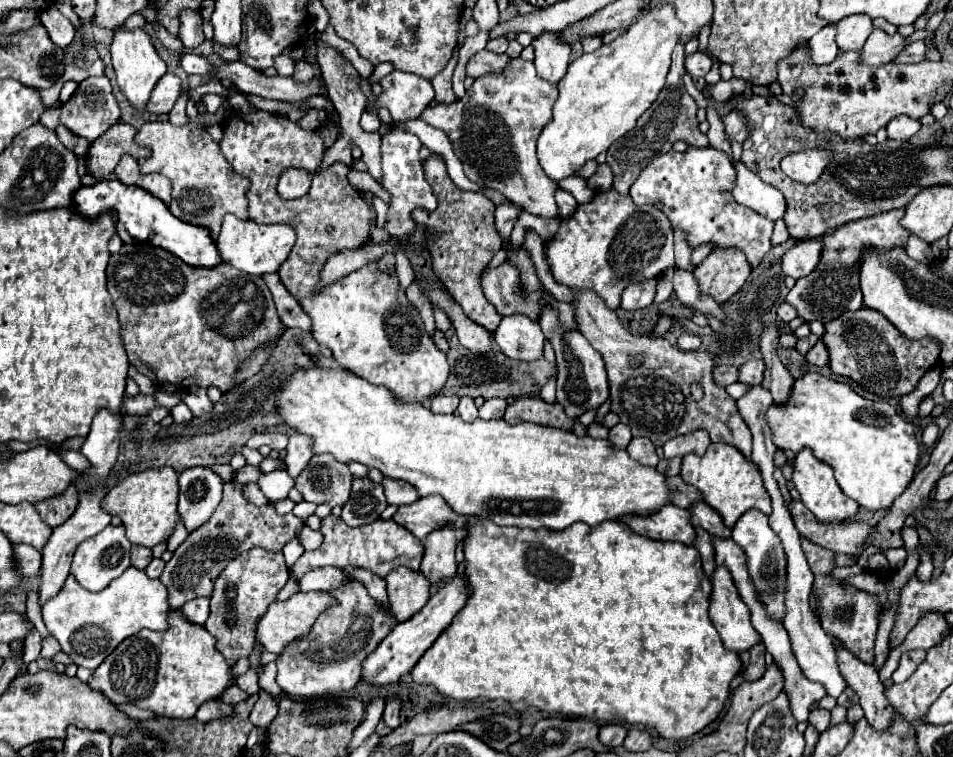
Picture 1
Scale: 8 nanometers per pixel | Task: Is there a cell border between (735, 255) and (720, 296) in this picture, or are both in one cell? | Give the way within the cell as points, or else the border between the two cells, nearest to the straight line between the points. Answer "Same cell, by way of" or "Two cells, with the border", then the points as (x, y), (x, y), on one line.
Same cell, by way of (744, 273)

